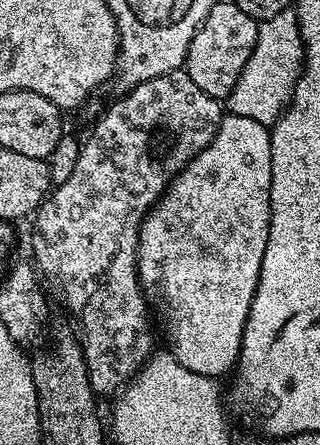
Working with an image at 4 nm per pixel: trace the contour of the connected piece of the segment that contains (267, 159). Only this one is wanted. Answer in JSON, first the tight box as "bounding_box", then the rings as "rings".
{"bounding_box":[136,113,272,377],"rings":[[[231,113],[225,114],[220,120],[218,129],[206,145],[206,149],[198,152],[192,160],[170,180],[167,189],[160,200],[152,206],[148,216],[140,226],[140,240],[138,241],[138,253],[136,254],[136,271],[140,274],[140,282],[144,289],[144,298],[160,314],[164,322],[164,335],[168,338],[170,353],[186,369],[190,369],[199,375],[209,377],[221,377],[235,368],[240,358],[240,346],[242,345],[242,333],[246,329],[246,317],[250,313],[250,305],[254,301],[254,295],[258,289],[258,277],[262,269],[262,257],[266,257],[266,241],[270,237],[270,173],[272,172],[272,158],[270,157],[270,145],[272,144],[272,132],[262,126],[251,117],[238,117]]]}

